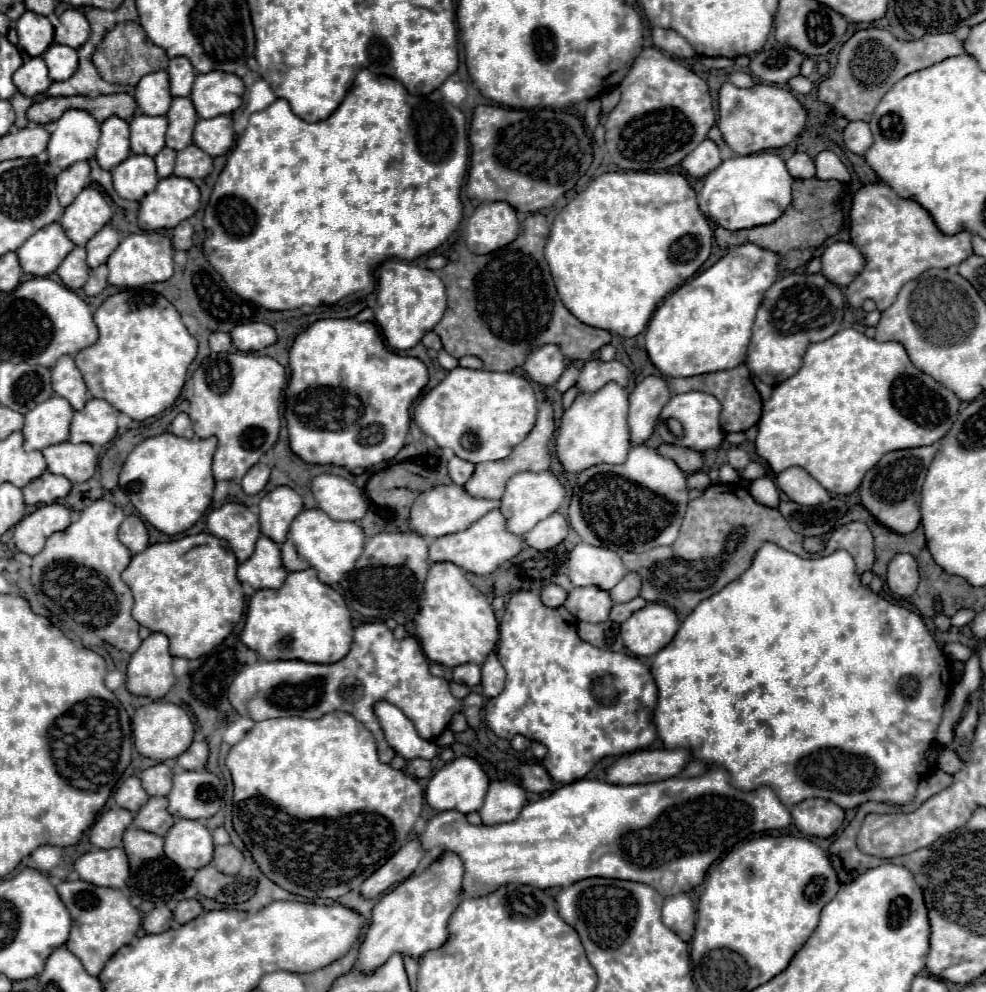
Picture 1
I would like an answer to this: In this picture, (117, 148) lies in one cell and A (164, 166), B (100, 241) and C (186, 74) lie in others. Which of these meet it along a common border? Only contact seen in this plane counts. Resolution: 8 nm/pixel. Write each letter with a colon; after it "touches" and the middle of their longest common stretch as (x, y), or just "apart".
A: apart
B: apart
C: apart

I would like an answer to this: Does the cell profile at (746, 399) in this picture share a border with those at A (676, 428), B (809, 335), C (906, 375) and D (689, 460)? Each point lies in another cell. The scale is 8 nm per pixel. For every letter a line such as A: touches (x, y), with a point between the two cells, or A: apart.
A: touches (715, 397)
B: touches (748, 369)
C: touches (761, 413)
D: apart

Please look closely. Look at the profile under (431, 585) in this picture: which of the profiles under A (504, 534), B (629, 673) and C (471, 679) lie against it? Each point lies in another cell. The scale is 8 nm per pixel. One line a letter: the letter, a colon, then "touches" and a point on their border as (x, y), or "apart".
A: touches (450, 561)
B: touches (499, 633)
C: touches (466, 663)

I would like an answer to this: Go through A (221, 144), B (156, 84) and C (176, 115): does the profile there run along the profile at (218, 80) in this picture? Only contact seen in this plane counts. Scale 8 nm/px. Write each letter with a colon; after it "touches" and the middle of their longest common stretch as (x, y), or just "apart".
A: touches (214, 117)
B: apart
C: touches (194, 107)

